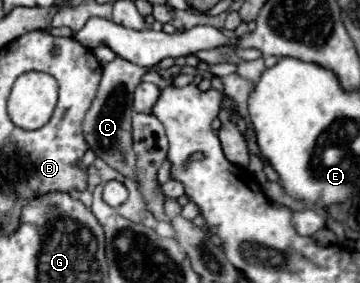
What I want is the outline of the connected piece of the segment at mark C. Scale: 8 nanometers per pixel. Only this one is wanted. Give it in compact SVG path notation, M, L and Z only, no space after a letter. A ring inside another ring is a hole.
M116 57L112 63L104 65L98 95L82 121L84 141L96 157L104 159L104 163L132 181L136 181L136 153L132 153L132 97L144 73L144 67L138 67L122 57Z

